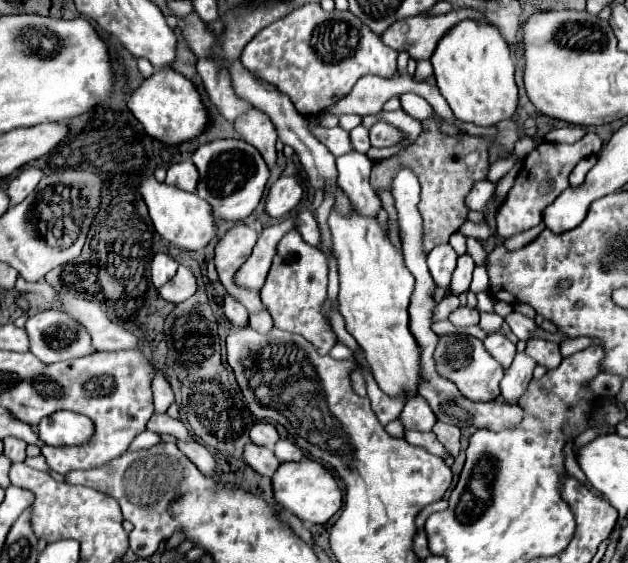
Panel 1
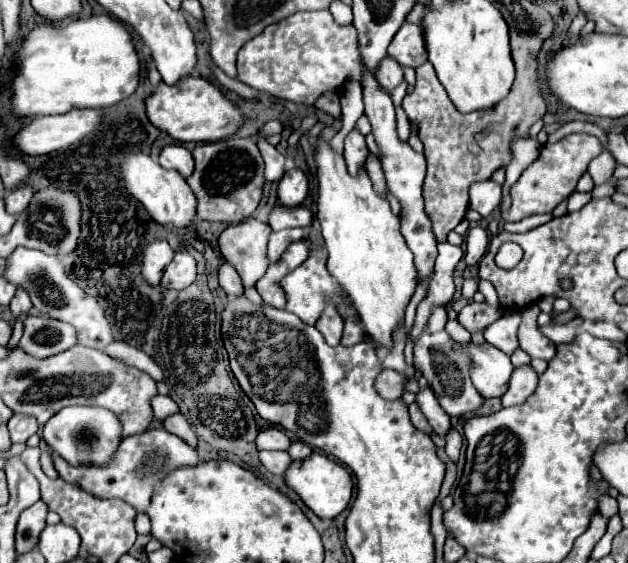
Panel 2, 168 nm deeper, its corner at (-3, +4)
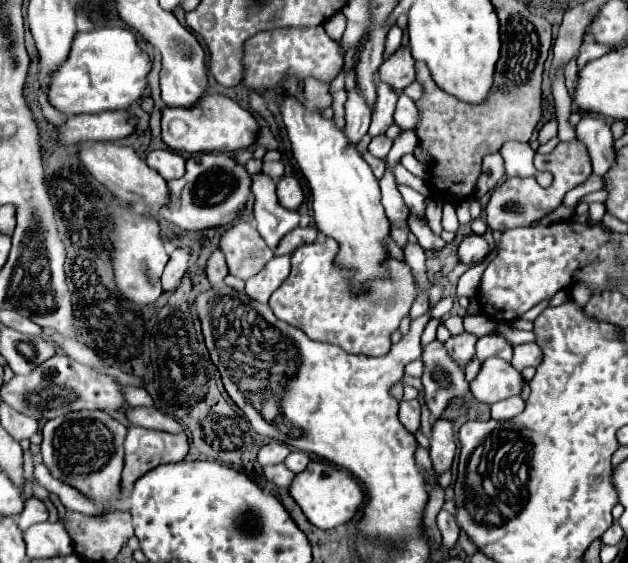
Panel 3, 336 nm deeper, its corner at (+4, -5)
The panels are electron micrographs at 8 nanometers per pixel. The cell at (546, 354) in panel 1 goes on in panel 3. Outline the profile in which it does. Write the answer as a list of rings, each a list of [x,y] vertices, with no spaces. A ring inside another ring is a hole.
[[[534,342],[514,346],[512,366],[514,366],[516,370],[524,370],[526,366],[534,366],[534,368],[536,368],[540,362],[542,362],[542,350],[540,350]]]

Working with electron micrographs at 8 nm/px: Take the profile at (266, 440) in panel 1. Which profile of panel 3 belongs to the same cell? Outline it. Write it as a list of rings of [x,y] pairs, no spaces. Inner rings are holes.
[[[270,442],[266,446],[260,448],[258,452],[258,462],[262,466],[270,466],[270,464],[280,464],[284,462],[284,458],[290,454],[290,448],[280,444],[280,442]]]

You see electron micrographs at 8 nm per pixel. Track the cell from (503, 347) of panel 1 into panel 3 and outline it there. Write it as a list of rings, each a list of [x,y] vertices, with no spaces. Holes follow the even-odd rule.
[[[488,334],[478,338],[476,342],[476,358],[484,362],[486,358],[502,358],[502,360],[512,360],[512,346],[500,336],[500,334]]]

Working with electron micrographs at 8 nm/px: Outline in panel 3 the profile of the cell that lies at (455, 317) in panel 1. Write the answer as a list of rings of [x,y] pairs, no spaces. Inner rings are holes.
[[[460,334],[460,336],[454,336],[454,338],[448,338],[444,342],[448,354],[454,358],[454,362],[458,362],[462,368],[474,358],[474,344],[476,344],[476,336],[474,334]]]

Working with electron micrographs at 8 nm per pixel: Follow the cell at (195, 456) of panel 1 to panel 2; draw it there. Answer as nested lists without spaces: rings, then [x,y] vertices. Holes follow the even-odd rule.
[[[181,413],[167,417],[167,419],[163,421],[163,425],[165,425],[165,429],[167,429],[169,433],[177,435],[177,437],[179,437],[179,439],[183,439],[187,445],[191,445],[193,449],[197,449],[197,445],[199,445],[199,439],[197,439],[197,435],[193,433],[193,429],[189,427],[187,419],[185,419]]]

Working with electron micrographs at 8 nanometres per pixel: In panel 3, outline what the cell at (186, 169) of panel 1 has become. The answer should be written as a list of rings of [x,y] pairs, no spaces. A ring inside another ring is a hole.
[[[152,150],[146,156],[146,164],[152,166],[164,180],[182,178],[184,174],[184,158],[170,150]]]

